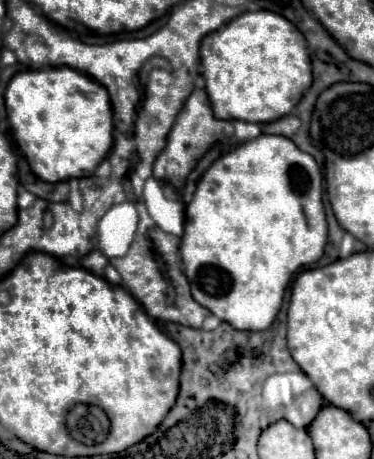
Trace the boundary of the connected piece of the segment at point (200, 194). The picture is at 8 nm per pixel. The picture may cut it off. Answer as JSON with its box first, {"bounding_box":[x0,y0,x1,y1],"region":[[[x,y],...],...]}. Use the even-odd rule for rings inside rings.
{"bounding_box":[181,135,327,331],"region":[[[259,135],[257,139],[239,145],[235,151],[231,151],[227,155],[221,155],[205,171],[205,175],[197,183],[193,199],[185,207],[185,233],[183,233],[183,239],[181,239],[181,259],[183,259],[185,275],[187,275],[189,285],[191,285],[191,295],[199,305],[207,307],[213,315],[217,315],[221,321],[227,321],[235,329],[263,331],[277,317],[277,313],[281,309],[285,289],[291,283],[297,269],[301,269],[305,265],[311,265],[311,263],[317,263],[323,255],[325,243],[327,243],[327,221],[325,221],[325,209],[323,209],[323,177],[321,177],[319,165],[315,163],[315,159],[309,153],[303,153],[301,149],[297,149],[297,145],[291,139],[281,137],[281,135]]]}

